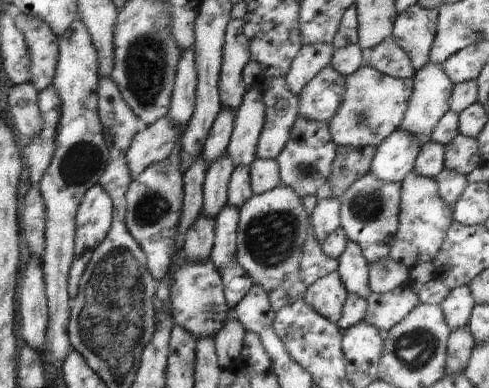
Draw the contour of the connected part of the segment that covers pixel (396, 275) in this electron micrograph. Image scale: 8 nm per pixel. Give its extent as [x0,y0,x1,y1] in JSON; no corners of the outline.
[369,256,410,293]

